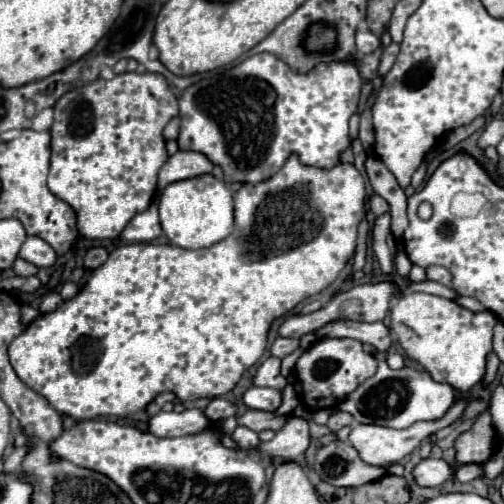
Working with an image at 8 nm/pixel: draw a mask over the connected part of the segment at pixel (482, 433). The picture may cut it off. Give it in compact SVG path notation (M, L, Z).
M483 412L473 424L473 428L457 438L455 462L457 464L471 464L471 462L483 464L495 450L493 436L495 436L495 428L491 422L491 414Z

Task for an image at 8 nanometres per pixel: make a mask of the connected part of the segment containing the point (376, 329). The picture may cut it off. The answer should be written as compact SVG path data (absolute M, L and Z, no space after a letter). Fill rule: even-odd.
M347 322L347 338L371 344L377 352L389 352L393 348L391 330L383 322Z

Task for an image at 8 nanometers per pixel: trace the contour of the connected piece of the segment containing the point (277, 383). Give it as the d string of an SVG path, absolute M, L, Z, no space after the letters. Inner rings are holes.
M270 357L259 366L253 384L255 386L267 386L283 390L285 388L285 378L280 373L281 359Z

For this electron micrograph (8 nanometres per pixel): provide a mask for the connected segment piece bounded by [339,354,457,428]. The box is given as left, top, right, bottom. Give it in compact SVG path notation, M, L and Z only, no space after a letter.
M379 354L379 368L377 372L367 378L353 394L349 394L341 404L339 410L349 412L355 422L359 424L379 424L389 428L409 428L413 422L421 420L437 420L441 418L455 402L453 386L445 382L435 382L429 372L417 368L401 368L391 370L383 354Z

